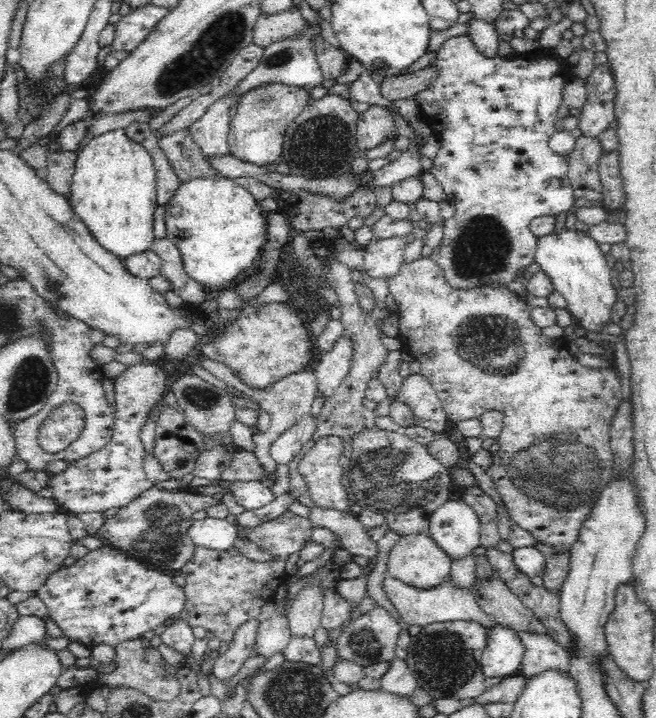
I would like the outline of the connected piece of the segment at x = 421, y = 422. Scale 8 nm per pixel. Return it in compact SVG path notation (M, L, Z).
M422 373L412 374L404 380L396 400L410 406L416 416L416 426L432 431L434 435L449 427L442 401Z

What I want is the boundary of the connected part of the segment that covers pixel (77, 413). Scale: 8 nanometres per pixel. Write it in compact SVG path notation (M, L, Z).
M62 404L56 406L40 426L38 443L48 453L57 453L75 442L84 428L84 410L78 404Z

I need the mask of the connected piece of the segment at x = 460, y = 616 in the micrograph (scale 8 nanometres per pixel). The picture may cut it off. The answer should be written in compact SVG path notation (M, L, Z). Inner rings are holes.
M390 575L386 576L386 580L383 582L383 589L396 607L402 620L409 625L415 624L422 628L435 622L467 620L480 623L481 626L488 627L488 629L497 626L496 619L482 610L478 601L476 601L475 593L472 593L469 588L456 587L452 584L450 578L441 582L438 586L429 589L419 589Z

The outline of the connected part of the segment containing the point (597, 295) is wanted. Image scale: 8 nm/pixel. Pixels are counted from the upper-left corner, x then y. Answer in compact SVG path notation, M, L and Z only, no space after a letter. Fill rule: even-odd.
M564 228L560 232L552 231L546 235L540 235L535 250L535 261L536 264L539 264L541 271L554 283L555 290L566 299L566 310L574 317L578 326L585 328L587 332L597 333L601 332L601 329L606 324L610 324L614 303L618 301L616 289L612 284L615 275L613 274L611 260L607 255L606 248L590 237L588 232Z

